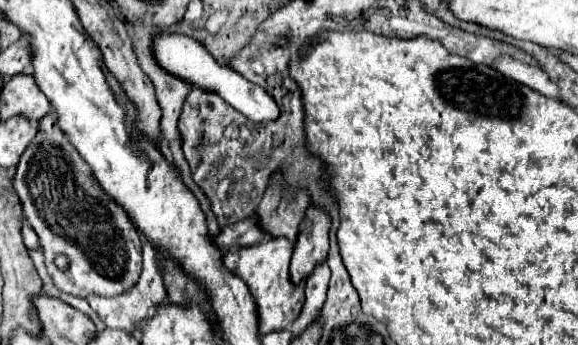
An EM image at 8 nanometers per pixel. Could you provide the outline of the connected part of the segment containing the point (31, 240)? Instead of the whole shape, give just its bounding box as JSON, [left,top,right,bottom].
[21,220,37,248]

